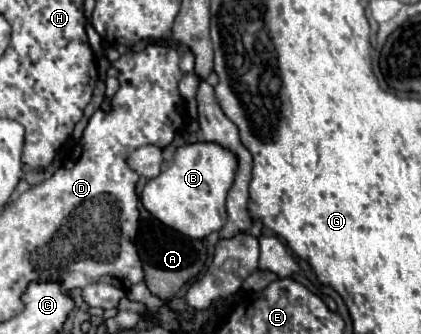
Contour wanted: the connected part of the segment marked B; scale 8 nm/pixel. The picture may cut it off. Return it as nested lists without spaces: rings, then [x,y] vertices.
[[[215,142],[183,144],[175,150],[171,166],[145,184],[141,202],[145,210],[165,226],[189,238],[205,238],[207,234],[221,230],[227,220],[225,198],[233,186],[237,162],[237,154],[231,154],[231,150]]]

